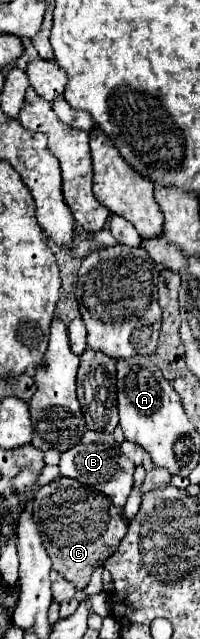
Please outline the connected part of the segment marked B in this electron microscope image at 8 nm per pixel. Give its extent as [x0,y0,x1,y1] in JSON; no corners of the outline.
[58,431,134,507]

